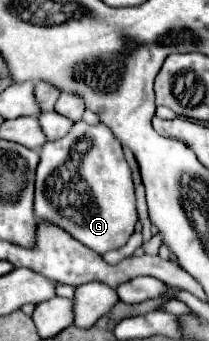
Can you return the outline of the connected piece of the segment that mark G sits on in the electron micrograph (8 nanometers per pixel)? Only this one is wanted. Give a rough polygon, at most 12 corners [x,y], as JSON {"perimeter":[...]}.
{"perimeter":[[78,121],[40,149],[38,221],[102,255],[138,221],[122,145]]}

